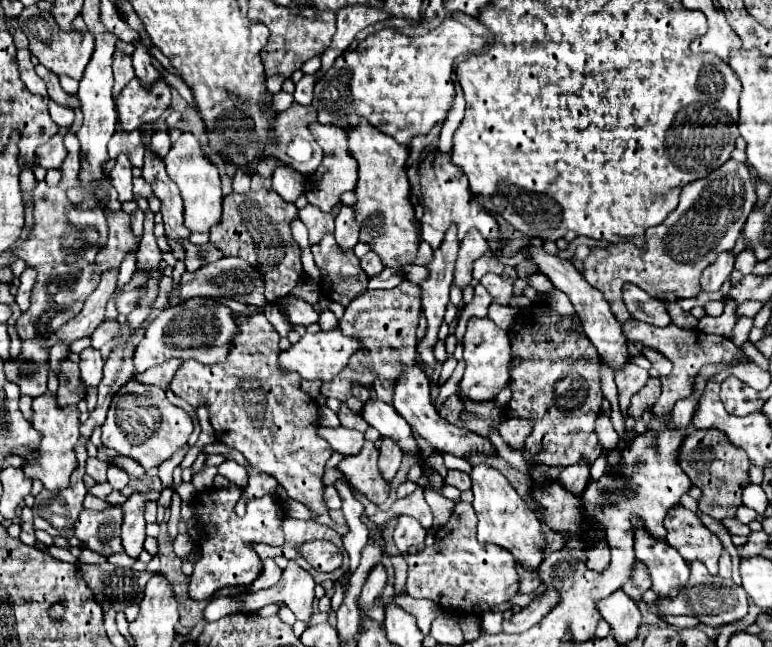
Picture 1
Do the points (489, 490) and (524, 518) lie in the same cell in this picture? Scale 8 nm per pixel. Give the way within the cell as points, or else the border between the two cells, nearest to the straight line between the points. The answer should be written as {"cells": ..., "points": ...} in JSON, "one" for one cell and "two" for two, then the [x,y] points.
{"cells":"one","points":[[494,514]]}

